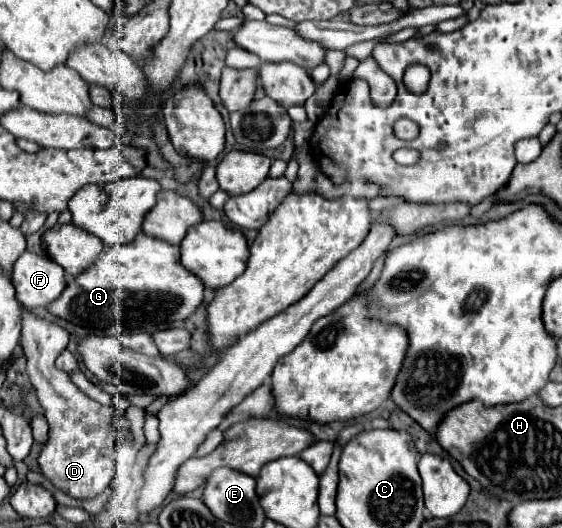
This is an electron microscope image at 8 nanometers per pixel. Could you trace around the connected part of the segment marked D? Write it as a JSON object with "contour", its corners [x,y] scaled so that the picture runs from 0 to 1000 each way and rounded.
{"contour":[[[41,589],[37,653],[48,680],[48,706],[87,801],[87,835],[66,869],[73,896],[123,941],[165,945],[205,903],[205,847],[194,843],[194,831],[212,831],[212,816],[201,809],[205,775],[155,752],[123,710],[98,695],[98,680],[119,657],[119,646],[123,631],[116,623]]]}

